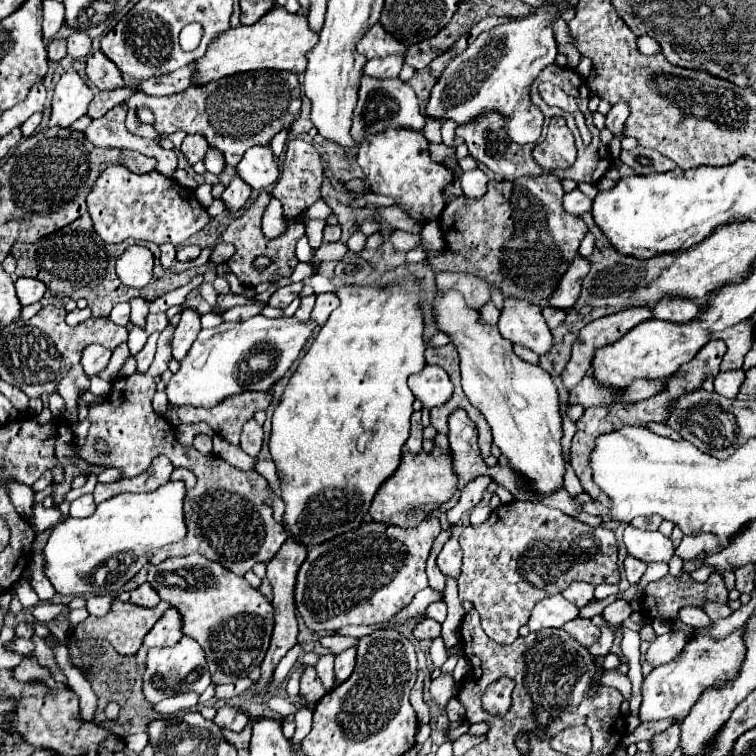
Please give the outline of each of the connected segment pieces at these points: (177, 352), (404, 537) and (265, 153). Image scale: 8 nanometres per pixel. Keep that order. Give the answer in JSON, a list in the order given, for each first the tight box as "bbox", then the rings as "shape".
[{"bbox":[171,308,201,362],"shape":[[[187,308],[187,310],[181,314],[179,326],[175,328],[175,336],[173,336],[173,342],[171,342],[173,358],[175,358],[177,362],[181,362],[181,360],[185,358],[185,354],[187,354],[187,350],[191,348],[191,344],[195,342],[199,330],[201,330],[199,314],[197,314],[193,308]]]},{"bbox":[295,518,441,632],"shape":[[[427,518],[417,528],[409,530],[385,526],[383,522],[365,522],[361,530],[333,538],[333,542],[325,542],[325,546],[313,546],[301,564],[301,572],[297,572],[295,584],[295,608],[301,614],[305,626],[313,632],[333,632],[347,624],[381,624],[391,620],[413,600],[419,590],[427,588],[425,562],[439,532],[441,522],[437,518]]]},{"bbox":[235,146,279,190],"shape":[[[269,146],[249,148],[241,162],[235,166],[237,176],[251,186],[251,190],[263,190],[277,182],[279,178],[279,160],[271,154]]]}]

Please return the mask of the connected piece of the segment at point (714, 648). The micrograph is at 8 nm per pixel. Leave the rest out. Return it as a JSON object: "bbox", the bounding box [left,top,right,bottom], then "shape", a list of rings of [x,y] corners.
{"bbox":[641,628,745,720],"shape":[[[745,628],[733,630],[725,638],[713,638],[709,634],[695,634],[685,650],[673,658],[669,664],[653,668],[643,684],[641,684],[641,720],[663,720],[663,718],[685,718],[697,698],[707,690],[707,688],[721,688],[723,684],[731,682],[737,678],[737,672],[741,670],[741,664],[745,660],[745,642],[743,642],[743,632]]]}

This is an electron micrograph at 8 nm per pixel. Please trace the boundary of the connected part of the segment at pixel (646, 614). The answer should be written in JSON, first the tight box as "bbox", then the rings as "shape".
{"bbox":[641,572,727,620],"shape":[[[713,572],[707,582],[699,584],[693,578],[681,580],[677,576],[667,574],[665,578],[651,582],[645,590],[641,614],[643,618],[651,620],[675,620],[677,610],[681,606],[697,604],[701,606],[703,602],[727,602],[727,586],[723,582],[723,576],[719,572]]]}

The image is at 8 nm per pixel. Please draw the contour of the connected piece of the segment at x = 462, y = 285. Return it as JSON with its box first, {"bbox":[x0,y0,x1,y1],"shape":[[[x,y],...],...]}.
{"bbox":[435,272,489,310],"shape":[[[439,272],[435,278],[437,286],[445,292],[447,288],[453,288],[461,292],[469,306],[479,310],[489,300],[489,288],[487,284],[477,278],[475,274],[463,274],[463,272]]]}

